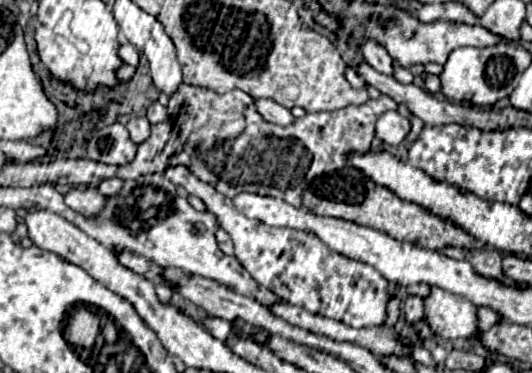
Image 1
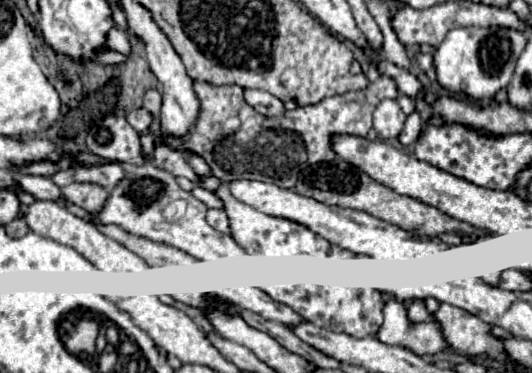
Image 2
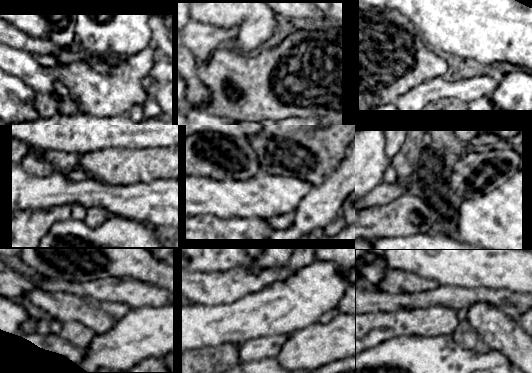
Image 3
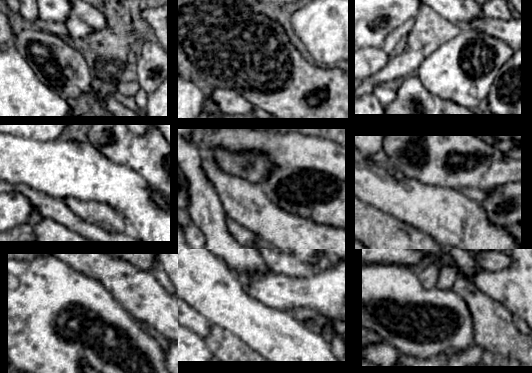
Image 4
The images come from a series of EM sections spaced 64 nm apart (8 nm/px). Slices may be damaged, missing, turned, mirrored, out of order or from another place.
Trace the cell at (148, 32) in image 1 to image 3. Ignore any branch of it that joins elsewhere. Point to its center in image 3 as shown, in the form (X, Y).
(359, 163)

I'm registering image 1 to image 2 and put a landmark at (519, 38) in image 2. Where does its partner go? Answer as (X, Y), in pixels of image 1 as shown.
(522, 58)

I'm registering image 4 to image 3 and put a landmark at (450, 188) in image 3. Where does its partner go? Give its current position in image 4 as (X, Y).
(78, 95)

